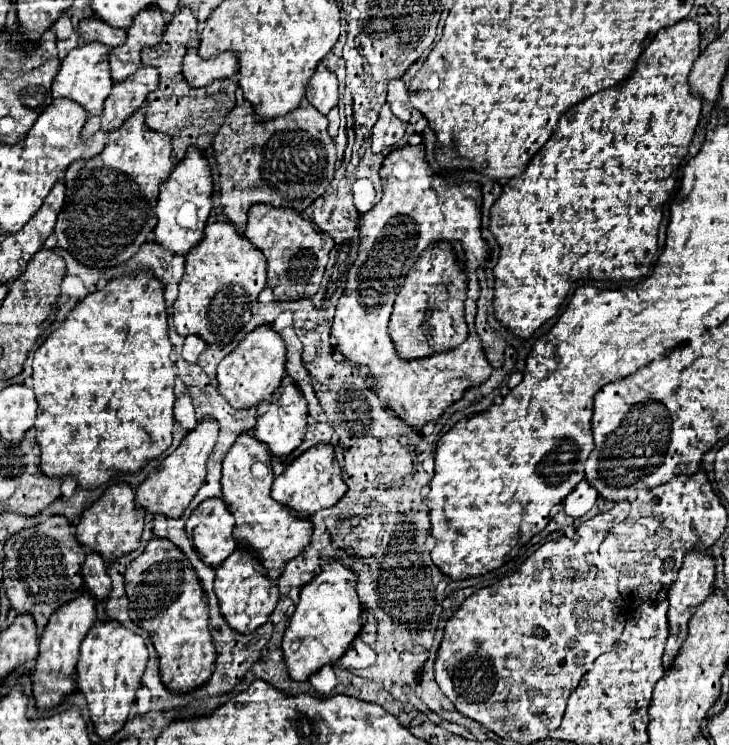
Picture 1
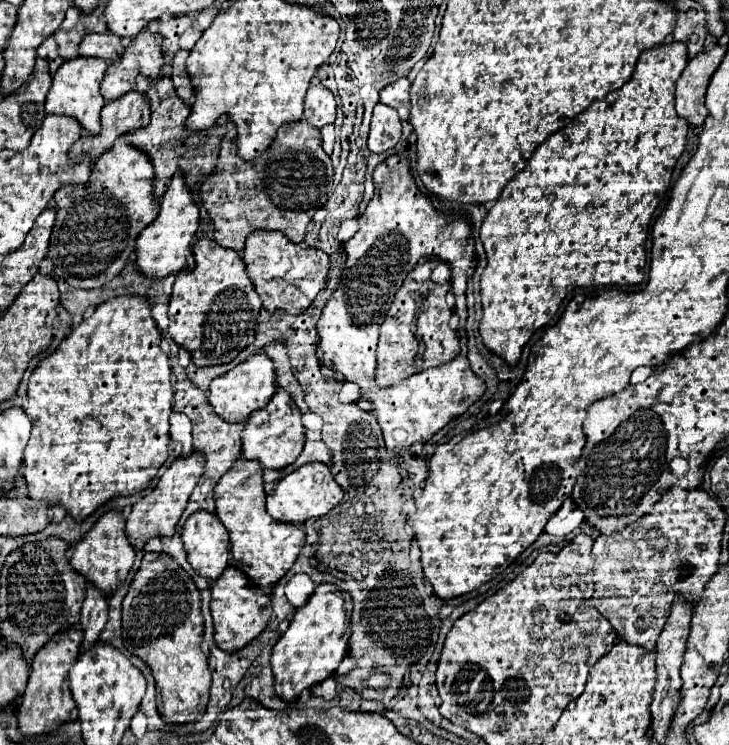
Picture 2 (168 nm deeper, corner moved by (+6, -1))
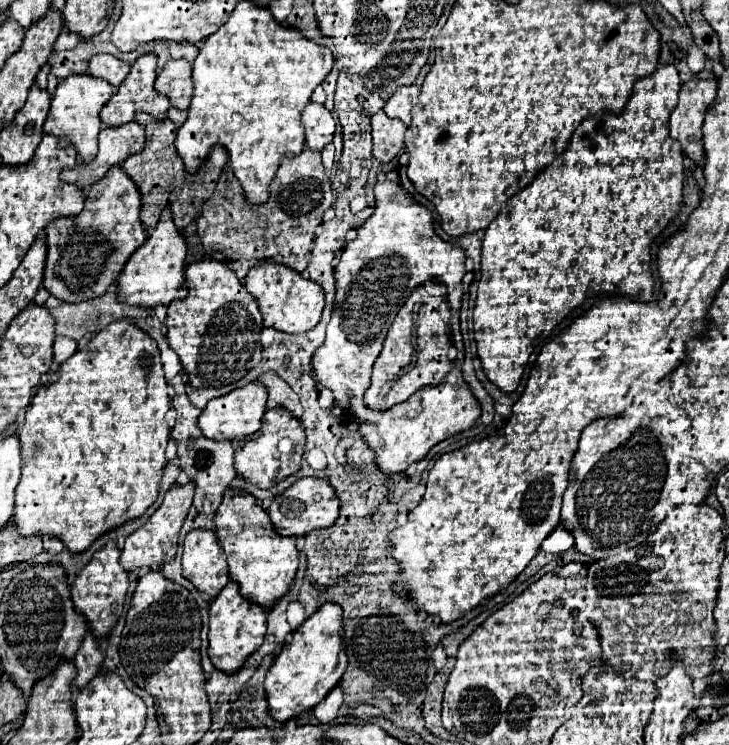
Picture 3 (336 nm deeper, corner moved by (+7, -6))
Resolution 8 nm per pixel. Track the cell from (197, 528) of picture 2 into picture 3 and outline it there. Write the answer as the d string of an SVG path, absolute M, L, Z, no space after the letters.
M191 530L183 542L183 576L193 582L199 592L215 598L229 582L225 552L213 530Z

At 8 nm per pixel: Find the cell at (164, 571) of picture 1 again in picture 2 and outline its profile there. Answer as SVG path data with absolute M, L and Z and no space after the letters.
M146 553L122 605L122 639L124 647L150 667L160 693L160 715L164 715L164 721L170 725L200 721L210 701L210 669L208 659L200 649L202 631L204 619L200 613L200 591L190 575L170 555Z

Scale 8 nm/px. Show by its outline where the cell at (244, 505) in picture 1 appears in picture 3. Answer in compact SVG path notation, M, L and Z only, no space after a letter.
M227 488L223 502L215 514L215 532L221 548L227 554L229 578L239 582L243 598L269 608L275 600L289 592L299 566L297 538L279 536L267 512L257 504L255 496L245 490Z

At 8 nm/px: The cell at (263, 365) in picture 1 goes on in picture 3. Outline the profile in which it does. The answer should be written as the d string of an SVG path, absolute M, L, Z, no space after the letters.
M255 380L241 388L231 390L225 396L213 398L199 416L199 428L211 440L241 440L243 436L249 436L261 428L261 418L265 410L267 410L267 390L265 386L261 386L259 380Z

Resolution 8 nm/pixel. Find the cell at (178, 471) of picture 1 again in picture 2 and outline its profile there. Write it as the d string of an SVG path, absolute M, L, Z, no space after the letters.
M192 453L188 459L178 457L172 463L172 467L168 467L166 473L160 477L156 489L132 507L132 513L126 521L126 537L130 545L134 547L138 541L148 543L152 537L172 537L176 531L176 523L180 521L180 515L186 509L188 497L194 491L200 477L202 477L202 457L198 457L198 453Z

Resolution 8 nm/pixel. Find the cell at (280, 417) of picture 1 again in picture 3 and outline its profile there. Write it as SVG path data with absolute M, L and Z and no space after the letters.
M273 408L263 416L263 426L251 436L233 442L235 446L235 470L245 480L257 484L259 488L273 488L287 476L295 474L301 468L303 448L305 448L305 430L297 418L287 410Z

